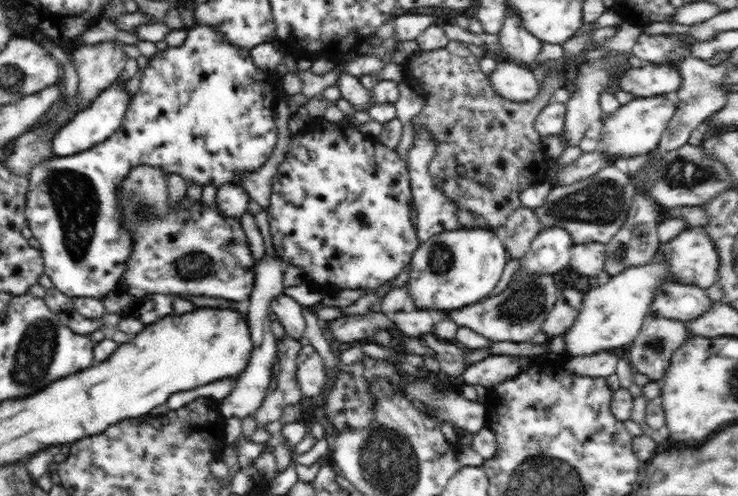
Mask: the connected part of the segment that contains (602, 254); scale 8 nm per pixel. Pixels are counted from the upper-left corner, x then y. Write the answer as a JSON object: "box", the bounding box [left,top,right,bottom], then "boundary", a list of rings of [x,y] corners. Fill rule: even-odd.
{"box":[571,242,606,277],"boundary":[[[601,242],[577,244],[572,247],[571,268],[588,277],[602,277],[606,264],[606,245]]]}

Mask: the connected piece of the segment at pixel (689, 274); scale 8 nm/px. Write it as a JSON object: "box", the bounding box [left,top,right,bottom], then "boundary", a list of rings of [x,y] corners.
{"box":[660,227,720,289],"boundary":[[[704,227],[688,228],[660,247],[664,251],[664,259],[668,261],[670,276],[674,278],[672,282],[698,285],[705,289],[716,282],[718,268],[720,268],[720,255],[718,255],[718,247],[714,245],[712,237],[704,231]]]}

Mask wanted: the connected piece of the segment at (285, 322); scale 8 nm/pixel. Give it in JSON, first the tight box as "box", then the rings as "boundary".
{"box":[270,294,306,340],"boundary":[[[282,294],[270,300],[270,310],[278,317],[278,322],[284,327],[292,339],[300,340],[306,330],[303,306],[288,295]]]}

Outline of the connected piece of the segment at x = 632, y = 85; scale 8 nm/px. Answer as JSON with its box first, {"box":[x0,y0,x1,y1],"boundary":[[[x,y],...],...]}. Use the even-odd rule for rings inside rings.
{"box":[617,62,681,97],"boundary":[[[645,62],[641,67],[622,71],[617,84],[636,97],[675,95],[681,85],[681,74],[677,65]]]}

